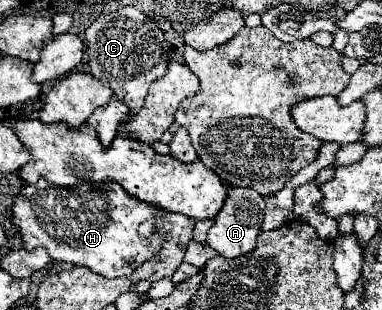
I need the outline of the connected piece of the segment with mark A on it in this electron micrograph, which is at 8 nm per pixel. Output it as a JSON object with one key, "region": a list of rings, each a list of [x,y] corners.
{"region":[[[233,186],[229,188],[227,200],[221,212],[215,216],[215,224],[209,228],[207,244],[225,258],[237,258],[237,256],[249,254],[251,250],[255,250],[263,216],[265,216],[265,198],[259,196],[253,188]]]}

